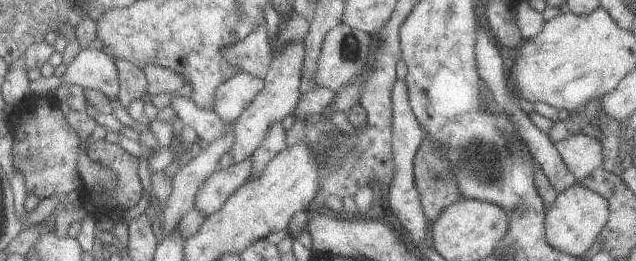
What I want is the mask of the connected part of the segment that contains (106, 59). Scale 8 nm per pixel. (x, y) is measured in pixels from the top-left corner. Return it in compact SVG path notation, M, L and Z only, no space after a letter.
M82 49L61 77L62 86L81 85L104 93L111 101L118 99L121 77L116 58L105 49Z

